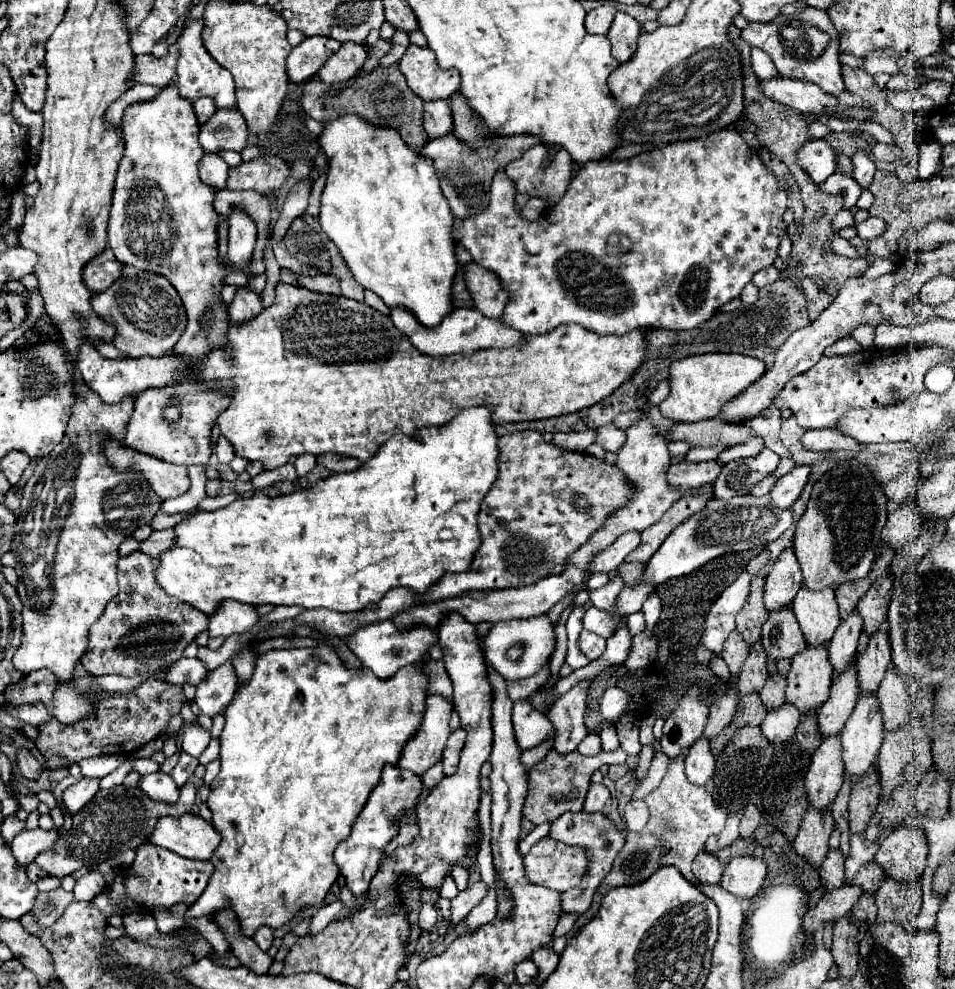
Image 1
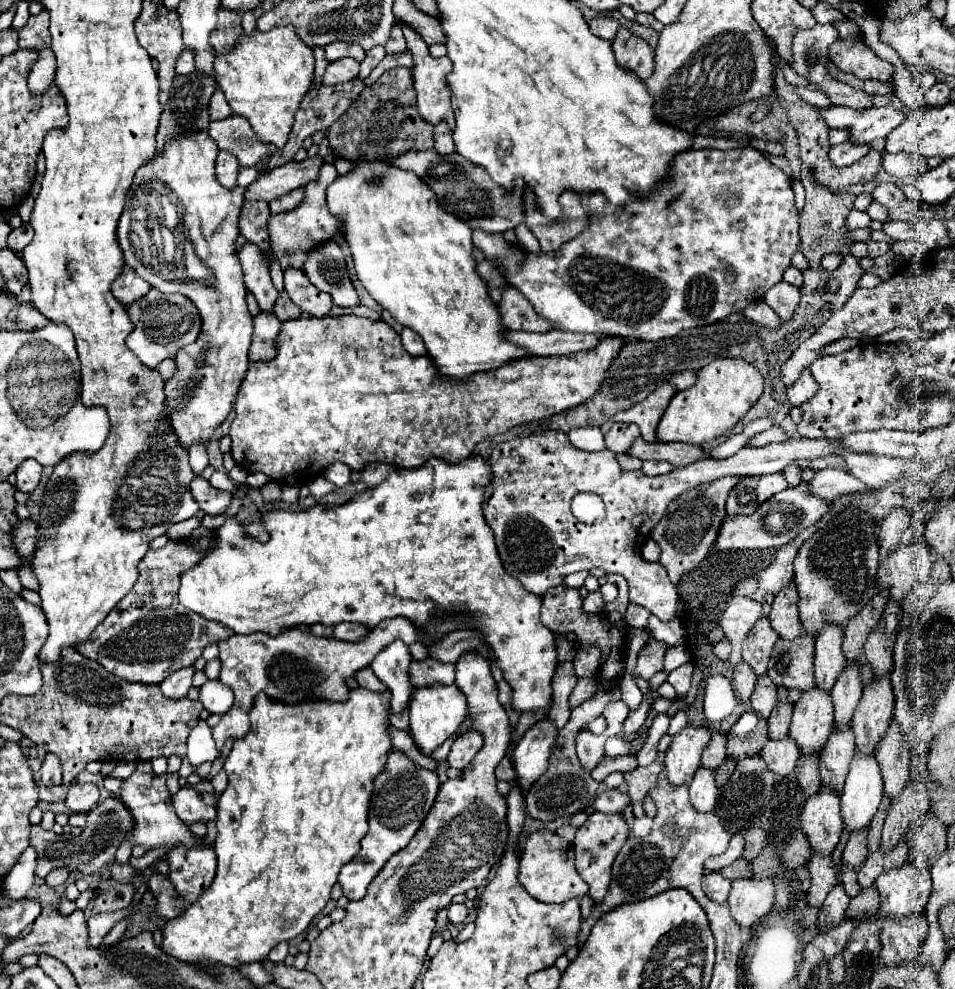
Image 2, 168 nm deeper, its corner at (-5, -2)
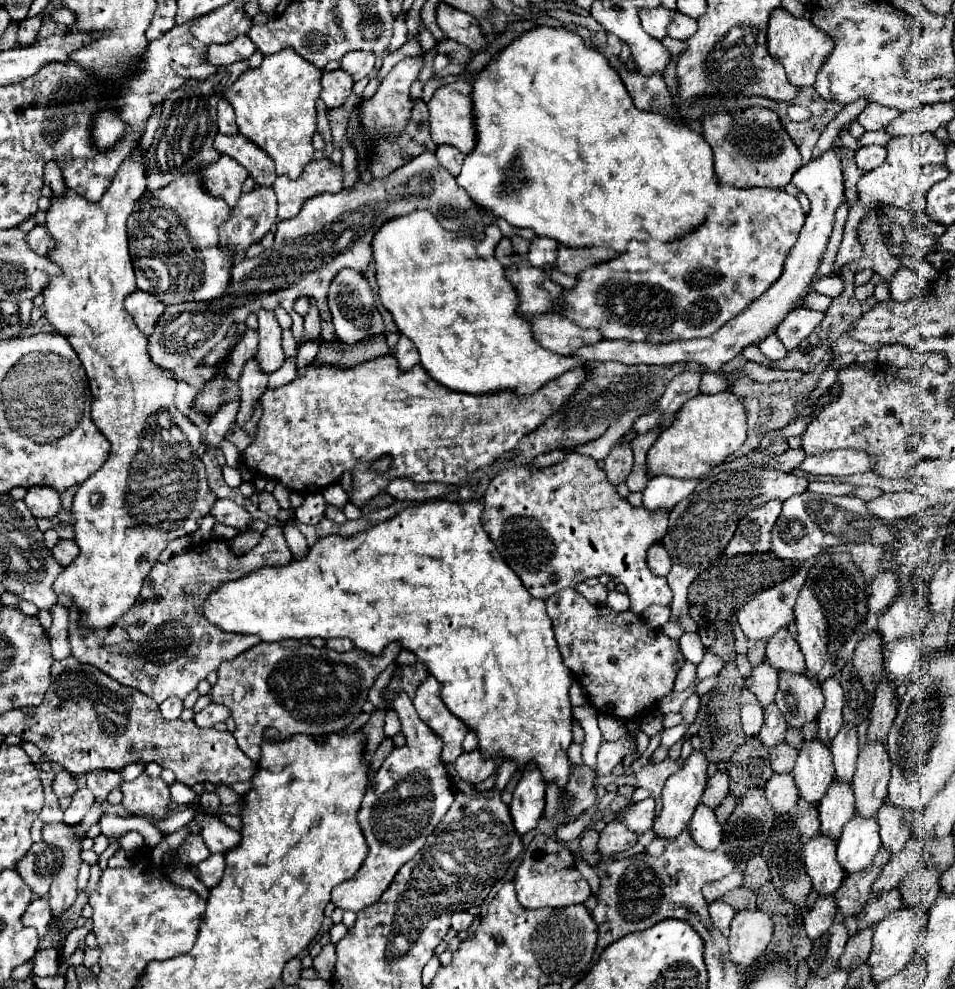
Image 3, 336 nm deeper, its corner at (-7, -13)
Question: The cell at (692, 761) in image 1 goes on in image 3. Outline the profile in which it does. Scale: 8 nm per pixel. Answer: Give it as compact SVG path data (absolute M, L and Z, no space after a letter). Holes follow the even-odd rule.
M698 803L688 829L690 829L690 835L694 837L694 841L700 847L716 849L720 845L722 829L720 829L720 823L718 823L718 819L714 815L714 809L710 809L708 805Z

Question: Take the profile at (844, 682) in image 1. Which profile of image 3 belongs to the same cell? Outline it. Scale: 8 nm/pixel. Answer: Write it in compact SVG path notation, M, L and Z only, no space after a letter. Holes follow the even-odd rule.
M834 779L826 795L820 799L818 811L820 811L820 829L826 835L838 839L846 819L850 819L850 815L856 813L852 785L840 779Z

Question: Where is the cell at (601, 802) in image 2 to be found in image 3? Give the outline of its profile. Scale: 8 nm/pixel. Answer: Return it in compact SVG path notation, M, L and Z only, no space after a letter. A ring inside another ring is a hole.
M648 797L644 801L636 801L636 803L628 803L624 805L620 811L616 811L616 819L620 819L630 831L634 833L646 833L652 827L652 821L656 817L654 811L654 799Z

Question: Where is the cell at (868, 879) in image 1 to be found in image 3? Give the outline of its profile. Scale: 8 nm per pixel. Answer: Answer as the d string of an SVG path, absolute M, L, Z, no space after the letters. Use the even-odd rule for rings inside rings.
M872 925L856 931L848 939L838 965L846 967L846 969L852 969L854 965L864 963L868 959L868 955L870 955L870 945L872 945Z

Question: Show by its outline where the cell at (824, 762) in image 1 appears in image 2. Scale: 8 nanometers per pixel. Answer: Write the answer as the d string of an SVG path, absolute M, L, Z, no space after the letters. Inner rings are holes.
M820 788L818 794L808 798L800 824L810 848L816 854L832 854L844 830L840 816L840 796L832 788Z

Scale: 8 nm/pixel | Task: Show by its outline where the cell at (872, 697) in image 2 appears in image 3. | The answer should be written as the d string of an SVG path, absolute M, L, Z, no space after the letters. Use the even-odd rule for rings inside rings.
M866 741L858 753L854 773L854 795L856 809L864 817L876 817L878 807L884 803L890 779L890 757L888 749L880 741Z

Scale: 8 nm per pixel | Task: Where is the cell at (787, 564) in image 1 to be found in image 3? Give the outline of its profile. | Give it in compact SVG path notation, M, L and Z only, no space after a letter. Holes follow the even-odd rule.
M782 627L768 639L766 659L778 671L790 671L790 673L804 671L804 657L802 657L802 651L798 649L796 635L790 627Z

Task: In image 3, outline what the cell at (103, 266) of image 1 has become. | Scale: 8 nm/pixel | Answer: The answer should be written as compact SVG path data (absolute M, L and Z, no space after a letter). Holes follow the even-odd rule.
M136 289L134 293L130 293L124 301L124 307L134 317L138 329L144 335L150 335L154 323L166 309L166 305L162 305L160 299L154 299L154 295L150 295L148 291L142 291L142 289Z

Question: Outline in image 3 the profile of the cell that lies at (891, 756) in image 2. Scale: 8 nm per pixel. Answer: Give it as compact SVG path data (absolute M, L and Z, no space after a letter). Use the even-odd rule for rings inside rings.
M886 799L878 811L878 823L880 823L882 845L888 847L890 853L900 851L906 839L910 837L908 825L912 823L912 813L904 811L902 807L894 807L894 803Z

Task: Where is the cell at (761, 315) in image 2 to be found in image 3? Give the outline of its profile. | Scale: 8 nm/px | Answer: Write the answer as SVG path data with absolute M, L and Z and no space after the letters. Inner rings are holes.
M772 333L770 337L766 337L766 339L762 339L760 343L758 343L758 349L768 357L768 359L782 359L782 357L786 357L786 347L780 343L780 339Z

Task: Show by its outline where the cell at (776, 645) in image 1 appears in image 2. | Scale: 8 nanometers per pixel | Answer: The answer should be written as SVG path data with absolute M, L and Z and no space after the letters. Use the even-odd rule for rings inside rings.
M806 634L796 640L778 638L772 650L768 676L778 688L802 692L814 688L814 638Z

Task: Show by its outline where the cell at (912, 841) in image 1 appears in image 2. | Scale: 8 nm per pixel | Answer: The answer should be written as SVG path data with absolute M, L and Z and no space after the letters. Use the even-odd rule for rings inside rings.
M908 860L902 868L892 868L892 872L884 872L876 880L876 888L880 892L880 918L908 918L918 912L924 912L930 896L930 868L926 862Z

